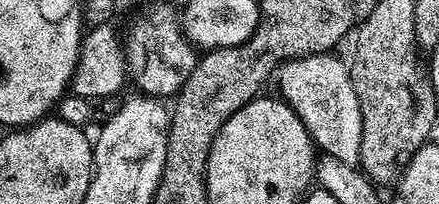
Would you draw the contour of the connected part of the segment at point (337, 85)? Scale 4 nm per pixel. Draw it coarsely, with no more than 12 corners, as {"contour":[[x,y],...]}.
{"contour":[[293,58],[280,96],[314,144],[356,166],[362,112],[348,62]]}

